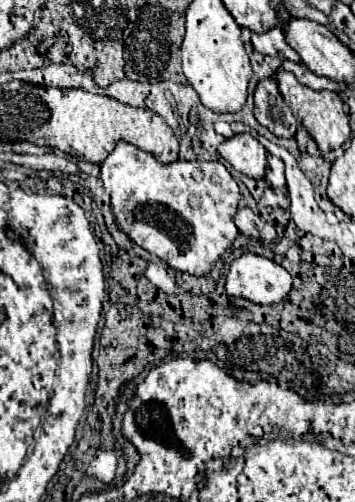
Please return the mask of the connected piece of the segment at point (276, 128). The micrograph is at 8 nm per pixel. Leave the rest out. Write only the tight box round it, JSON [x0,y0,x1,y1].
[254,79,298,137]

